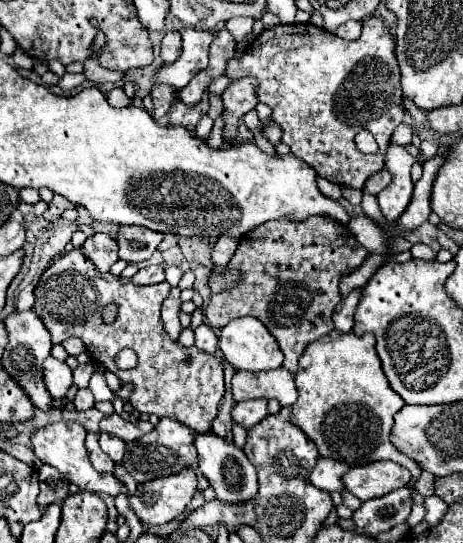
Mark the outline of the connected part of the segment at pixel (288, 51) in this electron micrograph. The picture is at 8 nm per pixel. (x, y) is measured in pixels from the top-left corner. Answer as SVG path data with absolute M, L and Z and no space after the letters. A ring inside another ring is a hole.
M367 19L363 33L357 41L345 41L311 23L305 25L277 25L265 29L243 53L241 59L232 58L227 63L229 77L253 75L259 79L257 97L273 109L273 121L281 127L281 141L289 145L291 153L311 165L319 177L341 187L363 189L365 181L385 167L385 153L391 143L395 127L403 121L403 93L399 85L399 67L395 59L395 43L389 29L381 19ZM359 131L371 131L379 143L379 151L365 155L355 145Z

